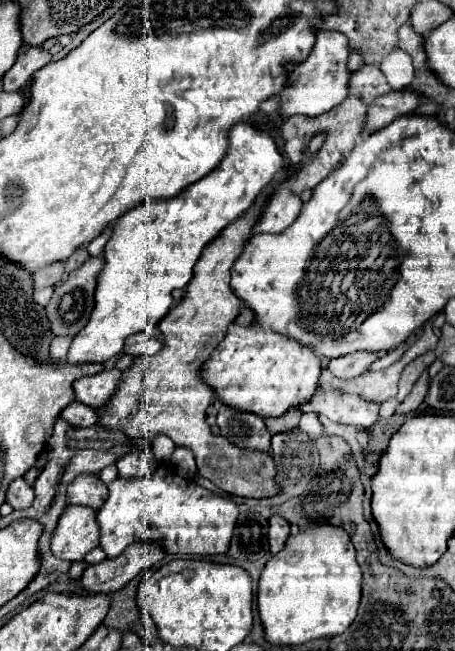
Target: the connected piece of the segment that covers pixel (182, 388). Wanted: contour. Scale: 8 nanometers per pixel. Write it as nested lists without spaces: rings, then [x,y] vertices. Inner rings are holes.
[[[253,205],[245,215],[241,215],[237,221],[233,221],[213,243],[209,243],[205,247],[203,255],[195,263],[193,281],[187,285],[183,301],[175,309],[171,309],[171,313],[159,323],[159,331],[163,335],[161,337],[161,341],[163,341],[161,351],[155,353],[155,355],[137,357],[137,361],[123,371],[119,389],[117,389],[115,397],[111,399],[111,405],[103,407],[101,413],[99,413],[99,419],[97,419],[99,427],[111,429],[111,431],[121,431],[121,433],[125,433],[131,439],[167,435],[169,439],[175,441],[175,445],[183,445],[183,447],[193,451],[199,475],[207,477],[215,487],[219,487],[221,491],[225,491],[229,495],[255,497],[255,499],[273,497],[275,493],[279,493],[277,483],[275,483],[273,459],[267,453],[243,451],[243,449],[231,445],[229,441],[223,441],[221,435],[215,437],[211,433],[211,429],[209,429],[209,425],[205,421],[205,411],[213,403],[213,391],[207,385],[203,385],[203,381],[199,379],[201,377],[199,373],[201,373],[203,361],[223,341],[229,323],[233,323],[235,317],[239,315],[241,301],[235,297],[235,293],[229,287],[229,269],[235,263],[235,259],[241,255],[243,243],[247,241],[247,237],[253,233],[253,225],[255,225],[259,213],[261,213],[261,205]]]

